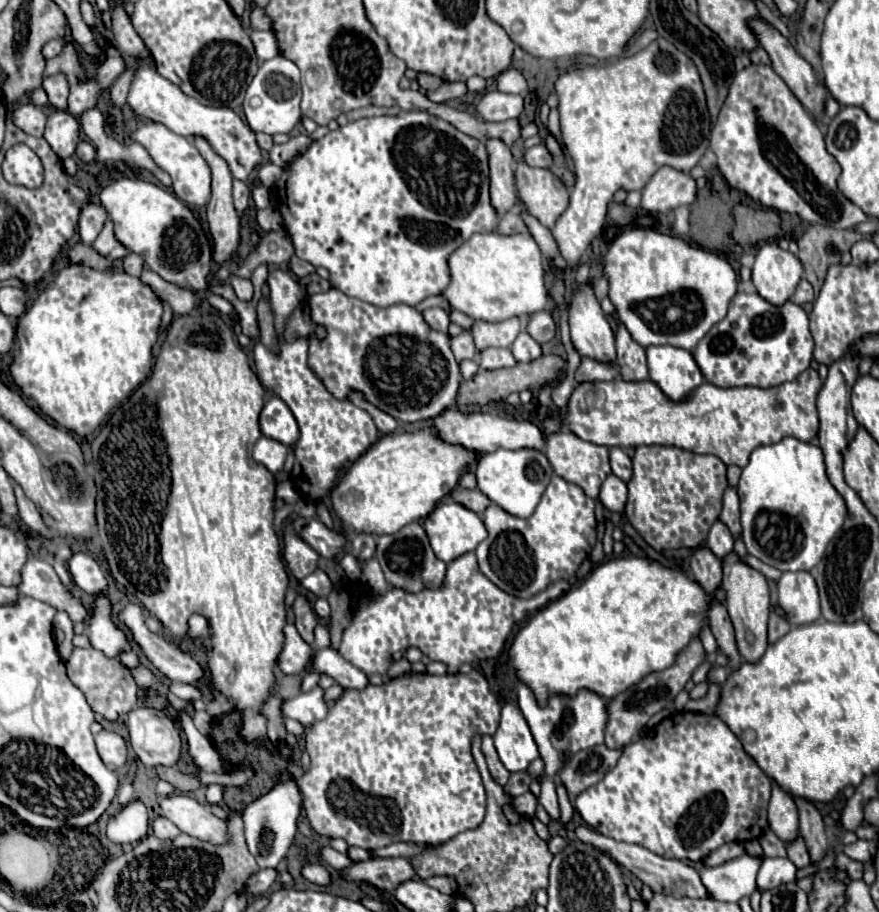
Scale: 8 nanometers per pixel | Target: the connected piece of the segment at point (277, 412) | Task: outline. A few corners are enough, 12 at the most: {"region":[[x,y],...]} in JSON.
{"region":[[272,397],[260,413],[266,437],[288,447],[300,435],[292,411]]}

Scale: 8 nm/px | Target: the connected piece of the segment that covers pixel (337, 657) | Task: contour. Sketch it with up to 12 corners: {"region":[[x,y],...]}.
{"region":[[314,651],[310,671],[346,689],[368,685],[366,673],[338,651]]}

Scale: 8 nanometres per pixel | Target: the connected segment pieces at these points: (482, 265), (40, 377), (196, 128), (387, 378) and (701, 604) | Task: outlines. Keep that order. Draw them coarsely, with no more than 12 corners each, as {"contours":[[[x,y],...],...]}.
{"contours":[[[474,233],[450,257],[452,309],[482,321],[546,309],[526,235]],[[70,263],[20,317],[12,377],[94,433],[150,375],[160,297]],[[150,65],[128,105],[182,137],[206,139],[246,181],[262,165],[256,133],[228,107],[206,107]],[[310,295],[308,367],[400,423],[456,403],[450,335],[418,309]],[[640,557],[594,567],[506,651],[546,707],[674,663],[712,597]]]}

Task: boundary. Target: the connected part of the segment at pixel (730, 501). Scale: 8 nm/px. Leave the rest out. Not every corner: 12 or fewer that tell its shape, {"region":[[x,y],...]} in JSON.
{"region":[[728,487],[720,521],[734,539],[742,535],[738,495]]}

